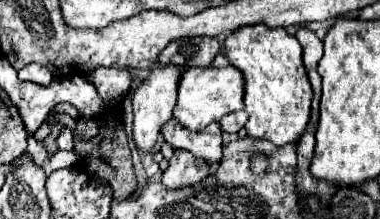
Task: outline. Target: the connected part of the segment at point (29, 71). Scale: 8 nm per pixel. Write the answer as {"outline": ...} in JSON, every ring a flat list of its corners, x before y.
{"outline":[[30,63,26,67,22,67,18,71,18,77,22,81,32,81,32,83,38,83,38,85,48,85,52,81,52,71,38,65,38,63]]}

